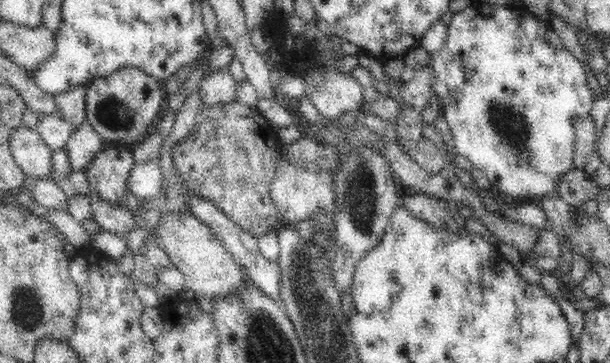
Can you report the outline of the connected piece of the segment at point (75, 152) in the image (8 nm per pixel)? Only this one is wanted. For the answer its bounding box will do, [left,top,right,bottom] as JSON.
[65,120,106,172]

